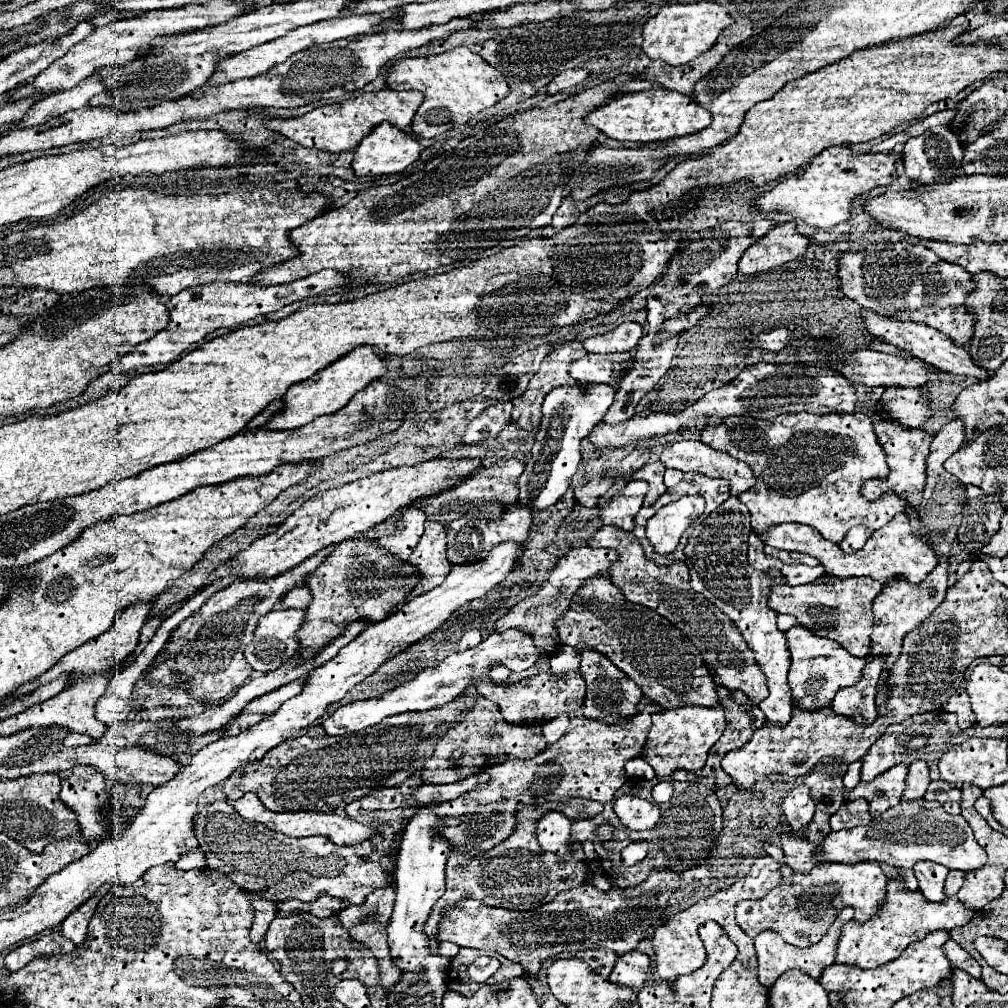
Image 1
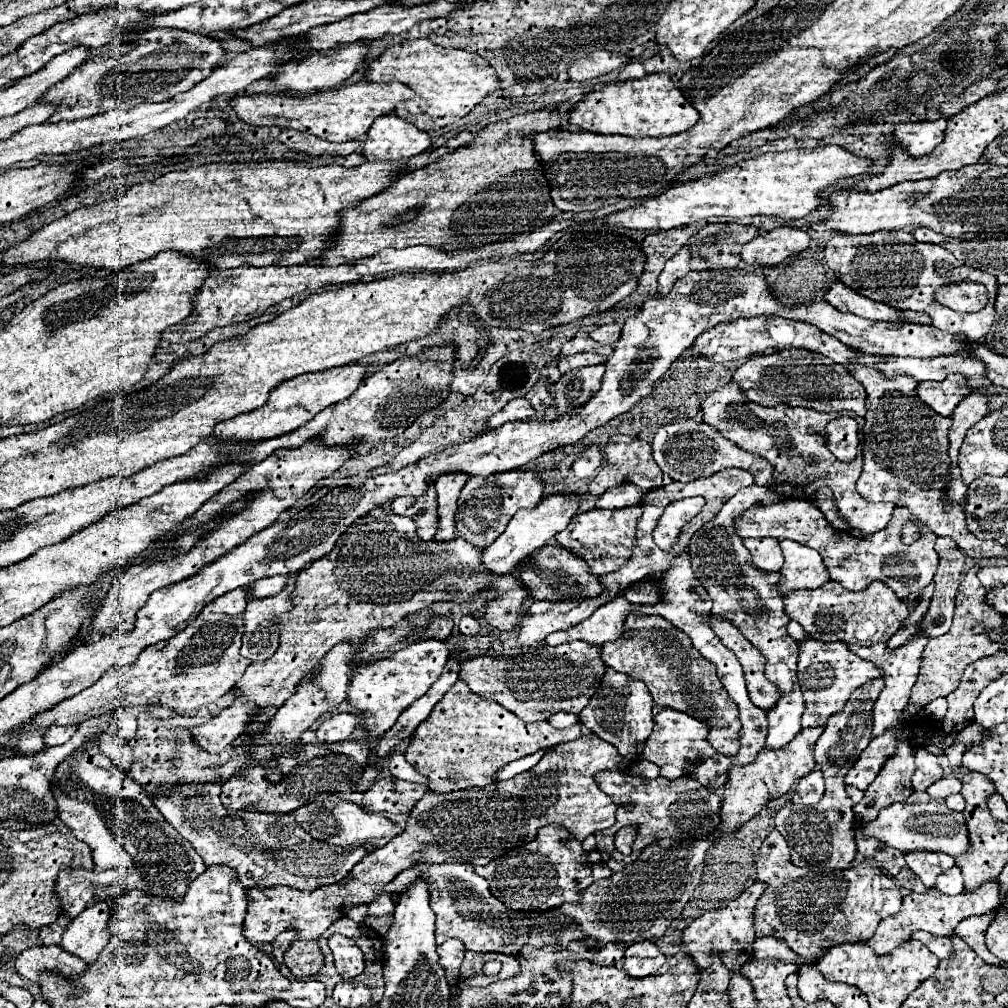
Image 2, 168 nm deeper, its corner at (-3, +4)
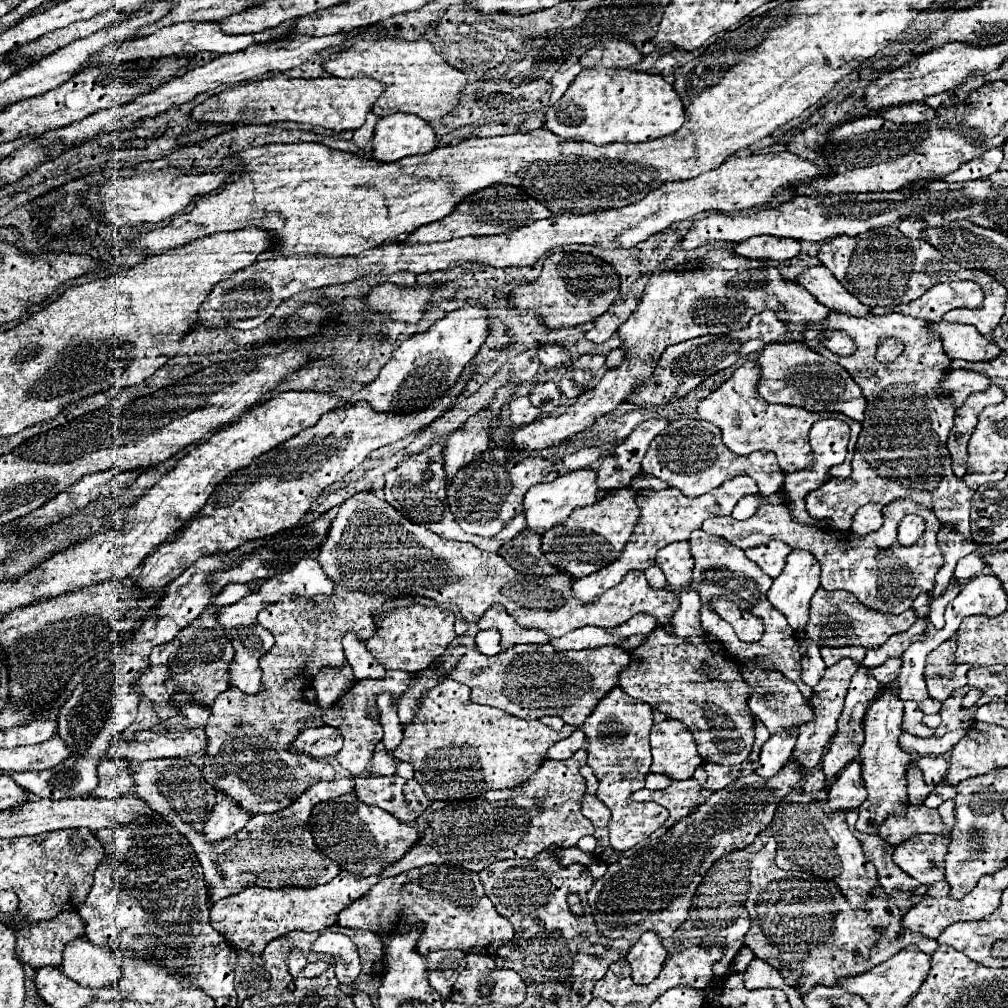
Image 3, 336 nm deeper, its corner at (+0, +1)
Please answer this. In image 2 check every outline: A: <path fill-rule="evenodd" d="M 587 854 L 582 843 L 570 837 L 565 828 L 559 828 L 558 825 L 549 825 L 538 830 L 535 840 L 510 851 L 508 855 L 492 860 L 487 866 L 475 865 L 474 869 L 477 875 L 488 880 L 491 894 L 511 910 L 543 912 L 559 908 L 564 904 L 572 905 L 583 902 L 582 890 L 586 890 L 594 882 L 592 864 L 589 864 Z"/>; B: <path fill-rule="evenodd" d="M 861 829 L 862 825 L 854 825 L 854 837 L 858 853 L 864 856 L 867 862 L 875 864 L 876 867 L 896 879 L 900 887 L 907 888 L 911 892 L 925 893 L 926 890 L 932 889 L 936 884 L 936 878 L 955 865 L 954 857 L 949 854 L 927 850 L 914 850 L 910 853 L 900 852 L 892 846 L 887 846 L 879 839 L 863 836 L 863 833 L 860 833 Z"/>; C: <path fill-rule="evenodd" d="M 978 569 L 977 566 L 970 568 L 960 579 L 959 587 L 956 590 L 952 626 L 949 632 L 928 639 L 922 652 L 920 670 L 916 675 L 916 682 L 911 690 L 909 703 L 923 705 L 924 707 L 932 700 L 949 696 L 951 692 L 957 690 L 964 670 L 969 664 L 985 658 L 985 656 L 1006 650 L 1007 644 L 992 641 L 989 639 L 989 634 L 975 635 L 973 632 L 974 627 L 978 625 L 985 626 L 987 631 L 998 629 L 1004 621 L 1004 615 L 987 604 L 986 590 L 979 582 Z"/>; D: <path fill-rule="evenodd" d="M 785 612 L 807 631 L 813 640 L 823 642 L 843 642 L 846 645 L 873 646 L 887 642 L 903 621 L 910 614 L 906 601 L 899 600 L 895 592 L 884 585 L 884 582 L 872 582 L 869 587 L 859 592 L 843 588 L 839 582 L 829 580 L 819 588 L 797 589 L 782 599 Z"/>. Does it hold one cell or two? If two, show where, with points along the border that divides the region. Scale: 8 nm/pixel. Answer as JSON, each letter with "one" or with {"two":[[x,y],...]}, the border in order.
{"A":"one","B":{"two":[[904,853],[906,865],[928,888]]},"C":"one","D":"one"}

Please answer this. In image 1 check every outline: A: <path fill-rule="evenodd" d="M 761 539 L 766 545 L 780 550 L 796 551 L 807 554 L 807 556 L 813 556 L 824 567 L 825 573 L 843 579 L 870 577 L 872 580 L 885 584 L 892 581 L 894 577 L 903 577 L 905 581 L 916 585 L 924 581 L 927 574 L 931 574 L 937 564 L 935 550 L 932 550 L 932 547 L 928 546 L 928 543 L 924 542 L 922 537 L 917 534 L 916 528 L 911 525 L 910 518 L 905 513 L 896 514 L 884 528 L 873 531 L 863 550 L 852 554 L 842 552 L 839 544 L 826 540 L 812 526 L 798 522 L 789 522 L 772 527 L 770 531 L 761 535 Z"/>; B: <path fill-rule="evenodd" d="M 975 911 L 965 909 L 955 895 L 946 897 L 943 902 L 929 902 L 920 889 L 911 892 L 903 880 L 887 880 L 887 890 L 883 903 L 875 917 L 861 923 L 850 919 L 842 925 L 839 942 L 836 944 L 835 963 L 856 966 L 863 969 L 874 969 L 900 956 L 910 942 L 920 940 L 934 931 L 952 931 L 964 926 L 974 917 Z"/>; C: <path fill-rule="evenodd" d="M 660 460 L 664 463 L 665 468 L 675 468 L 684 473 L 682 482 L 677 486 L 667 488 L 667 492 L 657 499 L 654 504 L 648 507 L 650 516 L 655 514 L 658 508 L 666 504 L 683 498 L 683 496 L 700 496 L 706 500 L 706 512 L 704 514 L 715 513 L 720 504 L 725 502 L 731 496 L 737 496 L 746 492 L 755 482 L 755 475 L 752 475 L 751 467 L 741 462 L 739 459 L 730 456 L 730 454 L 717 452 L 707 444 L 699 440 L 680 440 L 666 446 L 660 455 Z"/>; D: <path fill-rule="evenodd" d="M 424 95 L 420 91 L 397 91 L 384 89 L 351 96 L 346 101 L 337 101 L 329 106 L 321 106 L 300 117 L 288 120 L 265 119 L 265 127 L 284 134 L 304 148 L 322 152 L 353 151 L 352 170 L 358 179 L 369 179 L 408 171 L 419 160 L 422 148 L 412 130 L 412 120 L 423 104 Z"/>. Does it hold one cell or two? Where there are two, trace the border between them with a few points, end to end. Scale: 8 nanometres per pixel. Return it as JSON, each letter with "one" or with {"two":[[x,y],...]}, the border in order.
{"A":"one","B":"one","C":{"two":[[684,473],[696,471],[709,477],[722,478],[730,488],[731,494]]},"D":{"two":[[415,137],[409,132],[387,121],[383,121],[353,151]]}}

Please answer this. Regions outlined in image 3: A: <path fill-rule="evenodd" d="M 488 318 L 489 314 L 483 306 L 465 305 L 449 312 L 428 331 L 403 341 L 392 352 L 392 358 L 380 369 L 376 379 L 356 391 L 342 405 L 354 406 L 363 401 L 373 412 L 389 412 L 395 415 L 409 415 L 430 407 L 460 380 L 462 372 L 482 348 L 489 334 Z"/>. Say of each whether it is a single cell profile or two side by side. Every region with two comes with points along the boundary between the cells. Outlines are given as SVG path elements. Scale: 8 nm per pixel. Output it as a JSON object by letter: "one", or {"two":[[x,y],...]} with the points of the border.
{"A":"one"}

